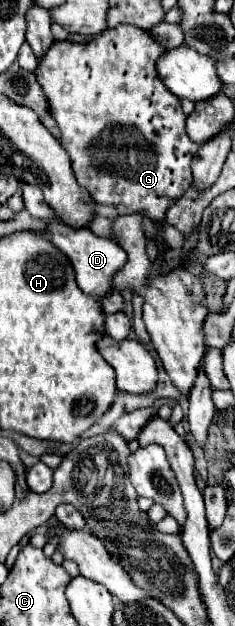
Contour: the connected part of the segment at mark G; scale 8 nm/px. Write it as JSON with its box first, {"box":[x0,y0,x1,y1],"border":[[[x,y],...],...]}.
{"box":[37,24,199,222],"border":[[[121,24],[109,28],[85,44],[53,42],[39,60],[37,82],[41,84],[49,112],[61,130],[61,146],[71,158],[77,182],[89,190],[97,204],[115,206],[119,214],[143,214],[155,222],[165,218],[167,208],[191,186],[191,160],[199,146],[187,136],[181,100],[161,82],[157,60],[165,48],[137,26]]]}

